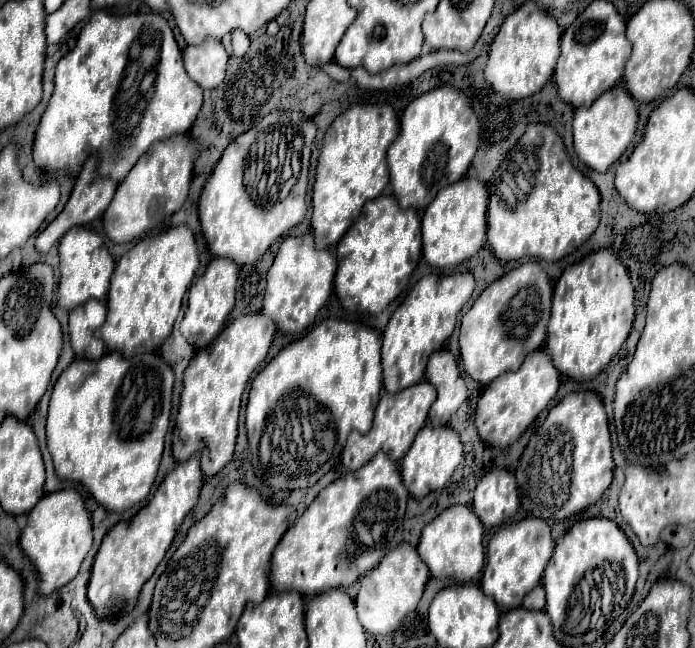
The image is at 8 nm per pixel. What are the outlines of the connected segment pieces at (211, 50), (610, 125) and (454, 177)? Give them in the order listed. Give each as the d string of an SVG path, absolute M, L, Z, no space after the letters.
M207 39L199 45L187 45L181 51L181 57L183 57L187 75L201 89L215 89L223 83L229 55L219 41Z
M623 83L605 91L589 109L577 107L573 117L573 139L577 157L591 169L605 173L629 149L637 131L637 103Z
M437 87L407 105L397 141L387 151L393 193L401 207L425 209L445 185L463 179L479 143L479 119L467 97L455 87Z

